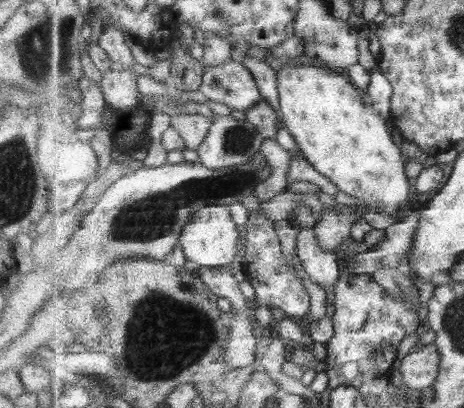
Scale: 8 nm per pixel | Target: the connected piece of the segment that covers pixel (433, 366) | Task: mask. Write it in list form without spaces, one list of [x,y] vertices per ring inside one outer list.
[[[435,342],[413,346],[401,363],[403,385],[418,391],[433,387],[438,379],[441,363],[442,352]]]

